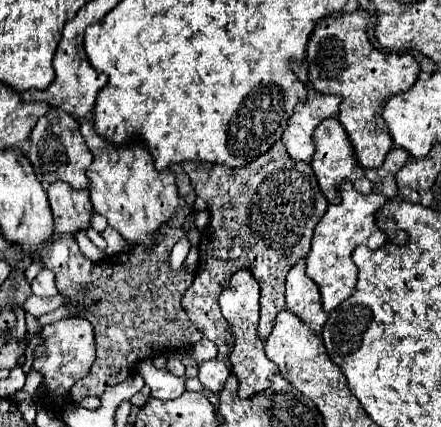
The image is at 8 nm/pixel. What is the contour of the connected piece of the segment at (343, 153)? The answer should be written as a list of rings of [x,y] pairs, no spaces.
[[[327,118],[325,122],[321,122],[317,128],[315,128],[315,134],[313,134],[313,144],[315,144],[315,154],[313,154],[313,160],[311,160],[311,168],[315,172],[315,178],[319,182],[319,188],[323,192],[323,196],[327,198],[329,204],[335,204],[339,200],[339,184],[343,180],[351,180],[355,190],[357,192],[363,192],[363,194],[371,194],[373,190],[373,184],[365,178],[363,174],[363,168],[359,168],[355,156],[353,156],[353,150],[349,146],[349,138],[345,134],[345,130],[341,128],[341,124],[337,122],[337,118]]]

